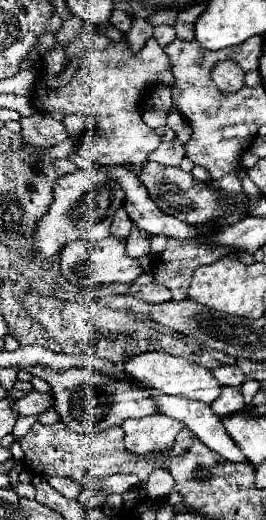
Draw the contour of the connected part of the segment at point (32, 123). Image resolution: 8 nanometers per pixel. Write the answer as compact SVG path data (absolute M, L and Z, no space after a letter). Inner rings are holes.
M36 111L30 117L24 117L20 121L20 125L22 125L20 133L28 145L48 149L48 147L54 147L54 145L62 143L64 139L68 139L68 133L66 133L62 121L56 121L50 115L40 113L40 111Z

